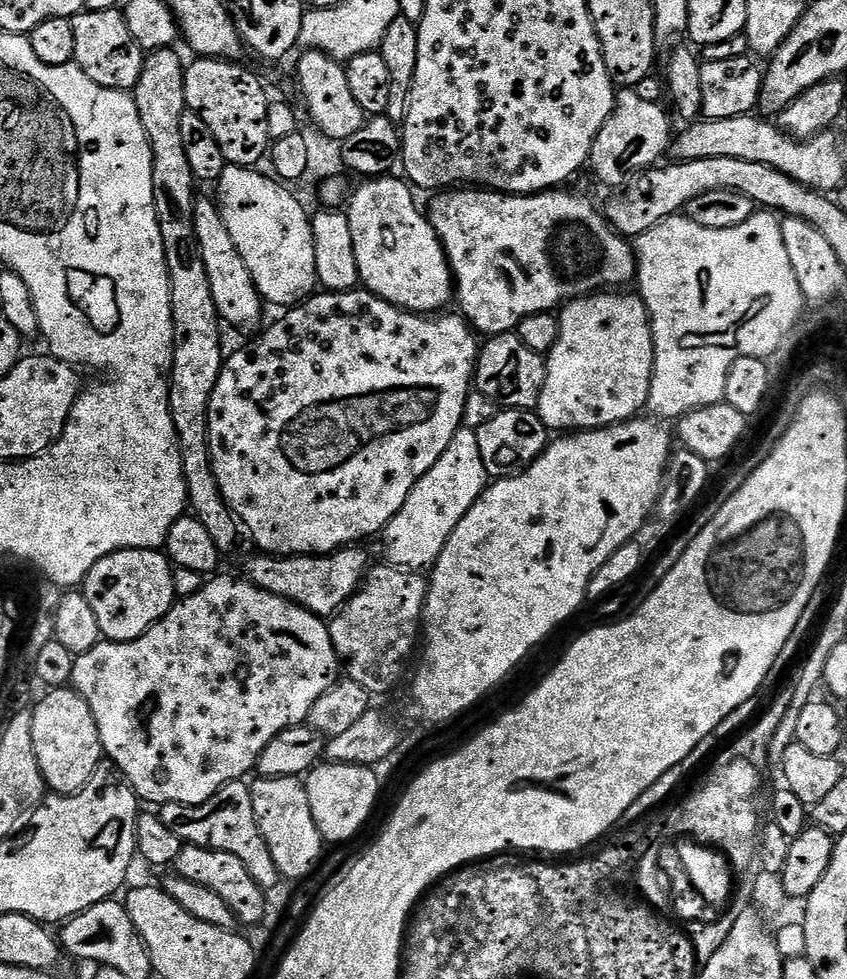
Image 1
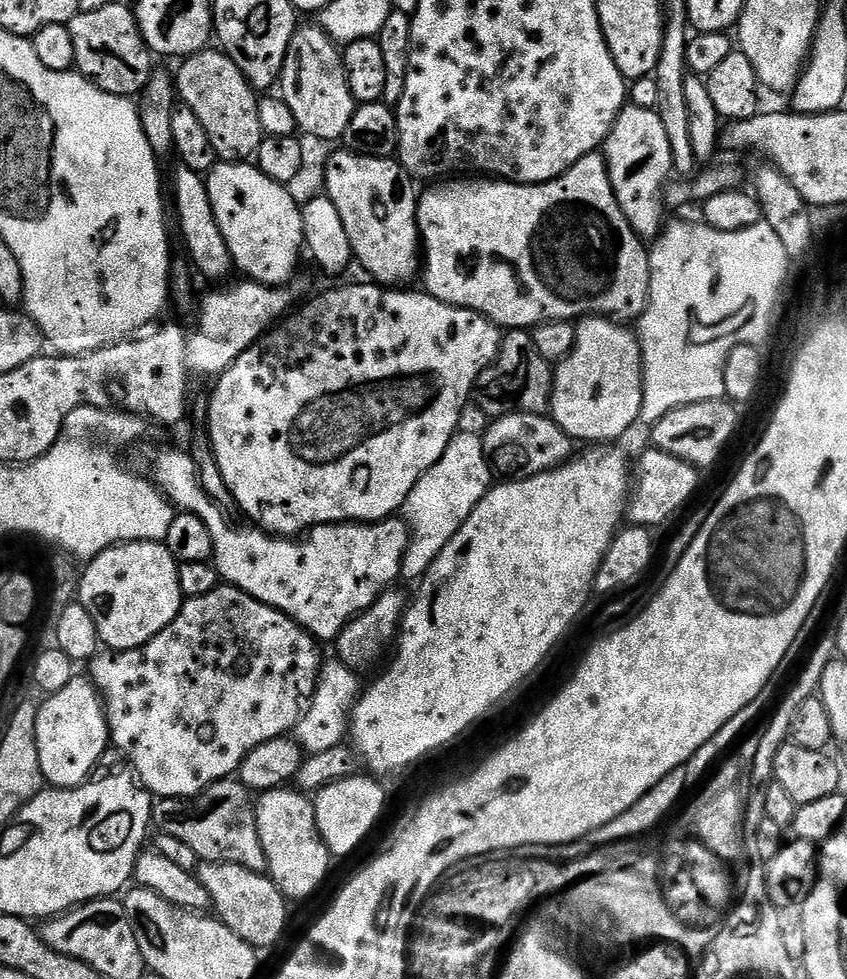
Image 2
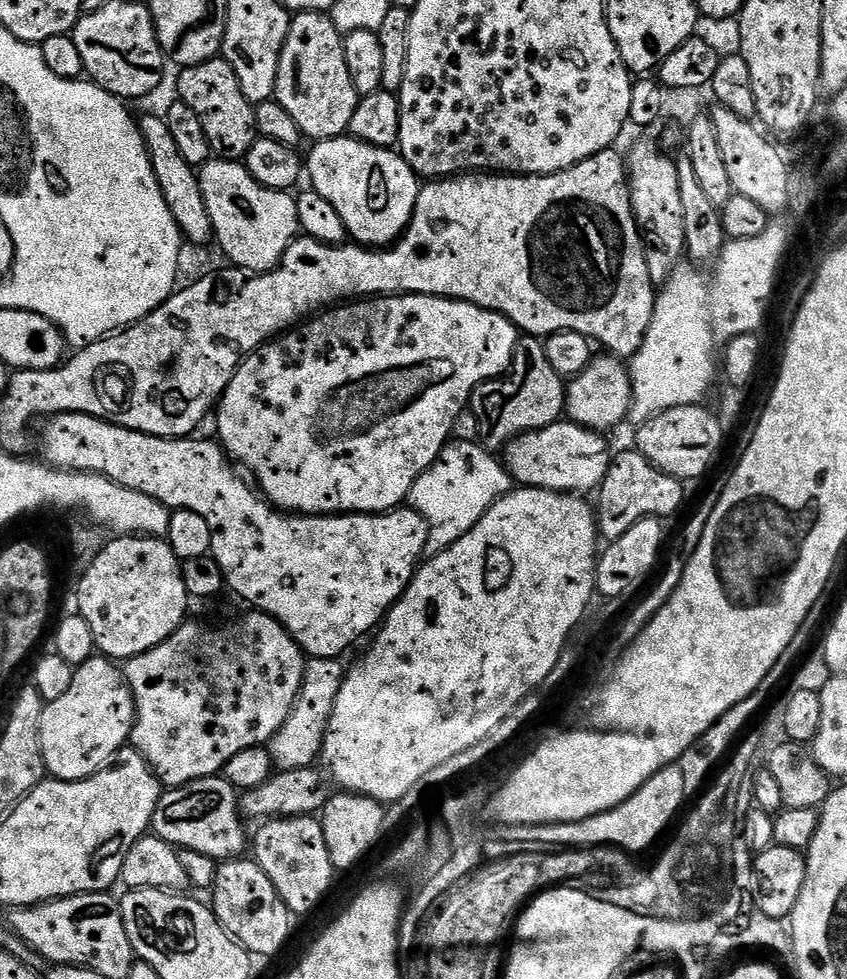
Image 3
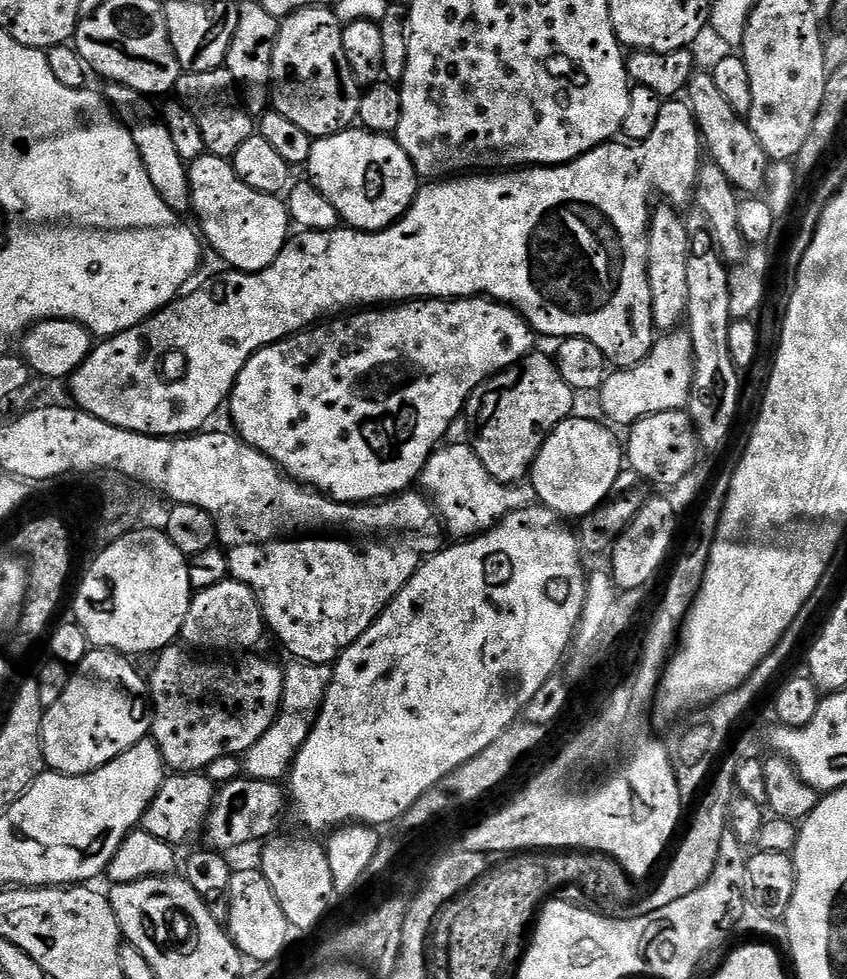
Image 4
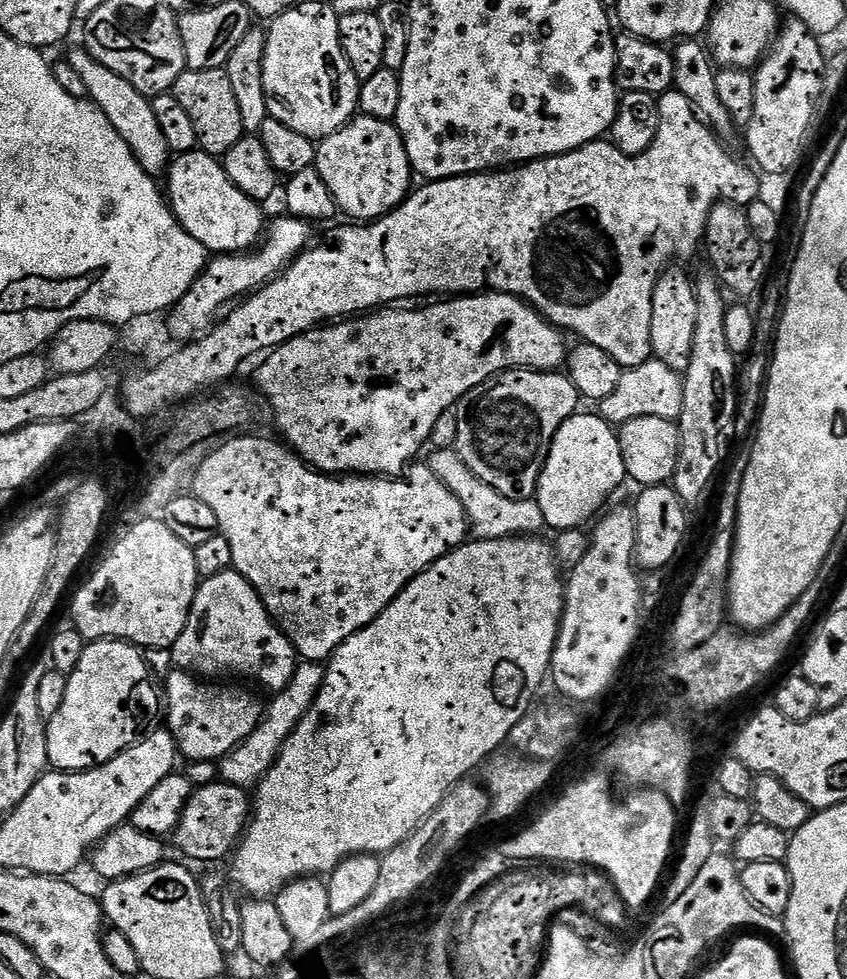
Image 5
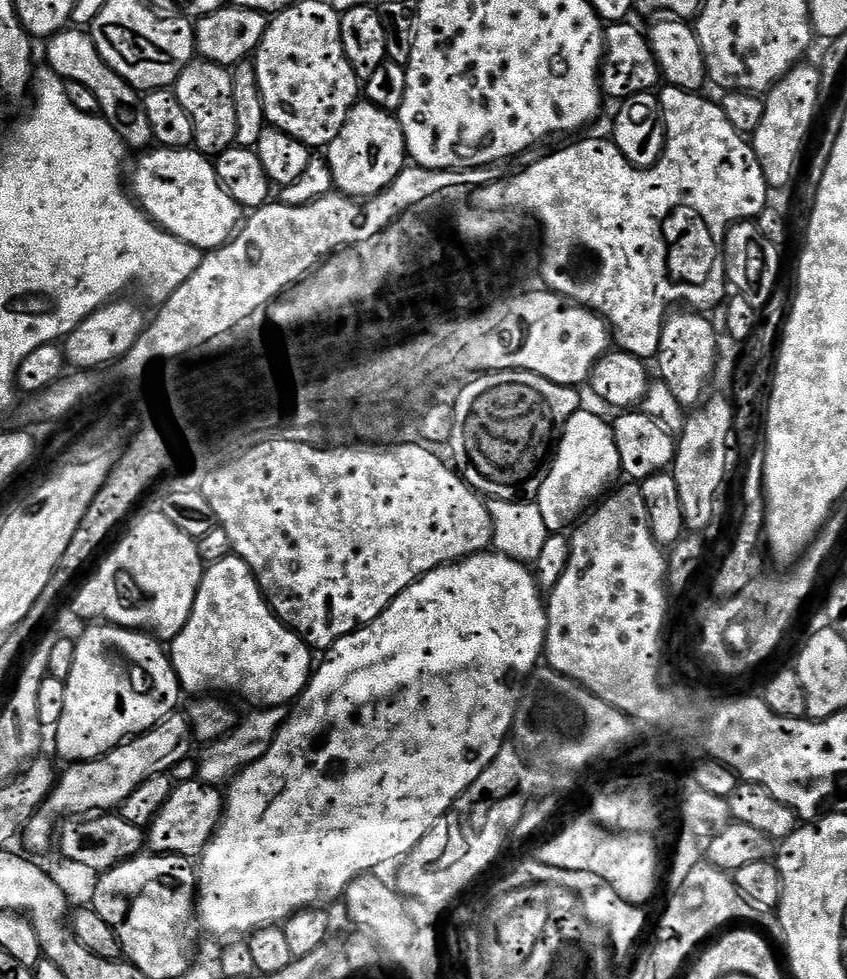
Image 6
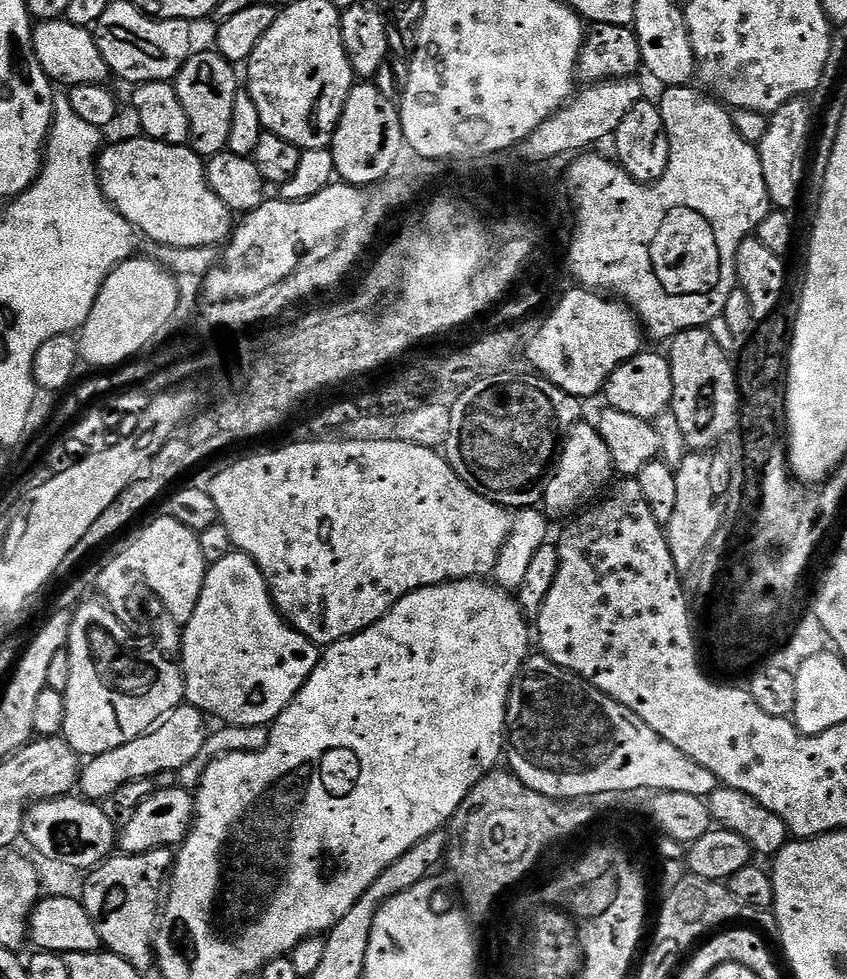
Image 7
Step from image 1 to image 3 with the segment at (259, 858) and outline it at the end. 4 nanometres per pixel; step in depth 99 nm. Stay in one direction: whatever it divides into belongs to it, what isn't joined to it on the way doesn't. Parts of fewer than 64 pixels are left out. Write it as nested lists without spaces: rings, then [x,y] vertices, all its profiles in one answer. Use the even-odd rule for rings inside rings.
[[[223,775],[207,776],[181,788],[167,789],[154,806],[151,831],[179,850],[198,850],[211,860],[223,862],[245,855],[250,844],[249,833],[244,833],[245,821],[240,814],[238,789]]]

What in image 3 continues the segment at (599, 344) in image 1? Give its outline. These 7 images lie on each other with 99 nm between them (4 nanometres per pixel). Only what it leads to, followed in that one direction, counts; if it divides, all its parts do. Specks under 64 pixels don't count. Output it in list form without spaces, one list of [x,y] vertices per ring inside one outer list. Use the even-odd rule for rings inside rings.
[[[611,354],[600,355],[588,363],[582,374],[567,381],[564,406],[571,423],[608,434],[611,428],[616,428],[623,420],[629,419],[632,411],[632,373],[623,359]]]

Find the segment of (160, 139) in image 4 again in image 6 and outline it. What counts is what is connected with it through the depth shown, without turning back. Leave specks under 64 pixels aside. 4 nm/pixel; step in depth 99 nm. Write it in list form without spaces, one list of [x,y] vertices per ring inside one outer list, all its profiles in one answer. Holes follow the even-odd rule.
[[[72,26],[63,32],[56,33],[47,41],[48,44],[48,64],[47,67],[55,72],[61,80],[67,82],[73,80],[98,98],[100,107],[99,115],[118,130],[118,134],[124,139],[125,149],[140,148],[148,150],[153,147],[154,141],[150,130],[150,121],[146,119],[146,106],[143,95],[132,85],[126,83],[119,74],[109,66],[98,54],[98,46],[94,46],[91,35],[79,27]]]

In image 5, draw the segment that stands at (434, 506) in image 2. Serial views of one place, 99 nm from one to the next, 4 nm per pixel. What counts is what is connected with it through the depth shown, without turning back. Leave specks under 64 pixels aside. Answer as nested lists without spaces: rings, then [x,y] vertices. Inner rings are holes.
[[[437,448],[431,454],[433,456],[426,460],[429,470],[462,502],[475,539],[501,540],[507,536],[540,534],[545,531],[544,515],[534,498],[515,500],[506,498],[506,494],[498,494],[494,486],[486,486],[486,482],[482,482],[482,478],[478,478],[478,474],[474,474],[466,462],[462,462],[455,448]]]

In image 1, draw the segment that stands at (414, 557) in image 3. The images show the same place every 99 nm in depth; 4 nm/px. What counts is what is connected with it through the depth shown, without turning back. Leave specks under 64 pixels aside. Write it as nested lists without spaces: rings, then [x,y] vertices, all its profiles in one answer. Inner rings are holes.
[[[345,546],[339,548],[337,552],[329,552],[322,556],[269,556],[267,554],[256,554],[247,561],[249,564],[246,576],[252,583],[257,584],[262,590],[266,590],[270,594],[278,594],[282,598],[310,610],[321,618],[331,618],[344,607],[344,603],[364,583],[370,563],[368,564],[368,556],[362,549],[363,547],[360,546]]]

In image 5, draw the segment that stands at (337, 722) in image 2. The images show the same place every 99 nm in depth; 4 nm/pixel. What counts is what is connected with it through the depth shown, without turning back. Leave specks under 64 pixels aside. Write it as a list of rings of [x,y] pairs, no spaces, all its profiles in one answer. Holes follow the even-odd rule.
[[[314,660],[297,663],[294,678],[290,678],[284,689],[271,697],[272,701],[267,701],[264,715],[260,717],[254,731],[233,752],[228,752],[218,761],[218,776],[223,783],[245,790],[259,784],[260,779],[272,769],[272,763],[280,756],[282,746],[290,738],[298,722],[302,722],[310,706],[314,706],[324,684],[324,670],[325,665]]]

